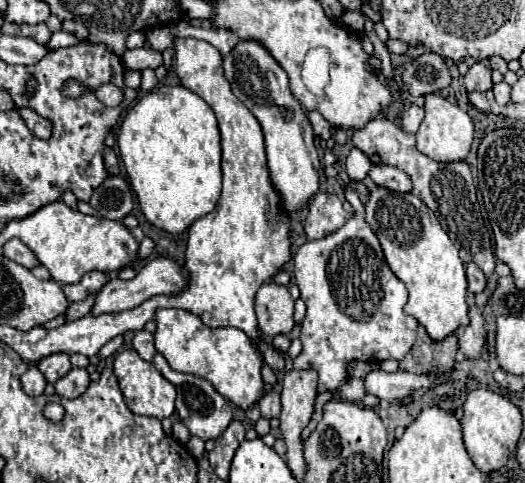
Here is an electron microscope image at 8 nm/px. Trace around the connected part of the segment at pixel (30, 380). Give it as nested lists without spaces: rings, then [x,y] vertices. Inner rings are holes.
[[[35,364],[29,366],[29,370],[21,376],[21,384],[23,384],[23,390],[29,394],[29,396],[41,396],[45,386],[47,386],[47,380],[45,376],[39,372],[39,368]]]

